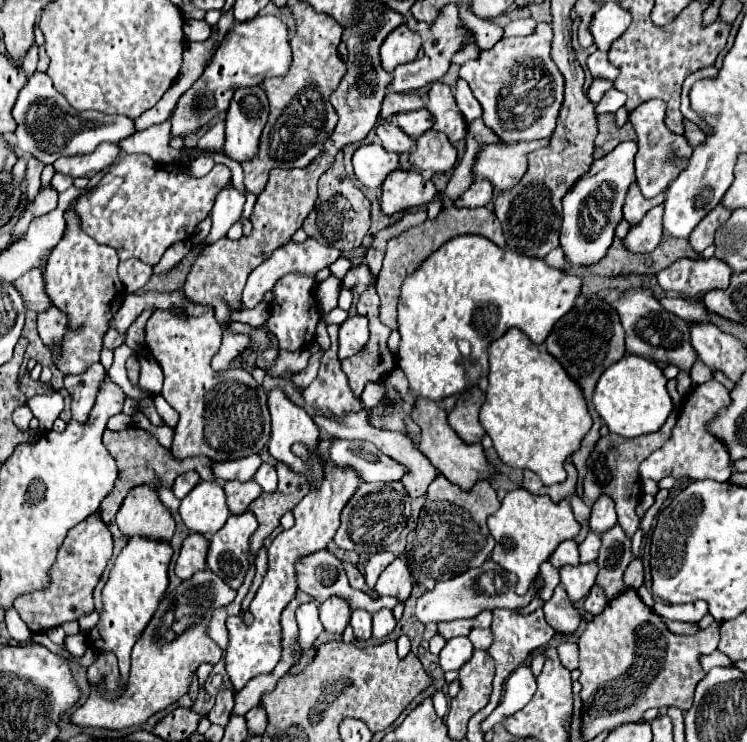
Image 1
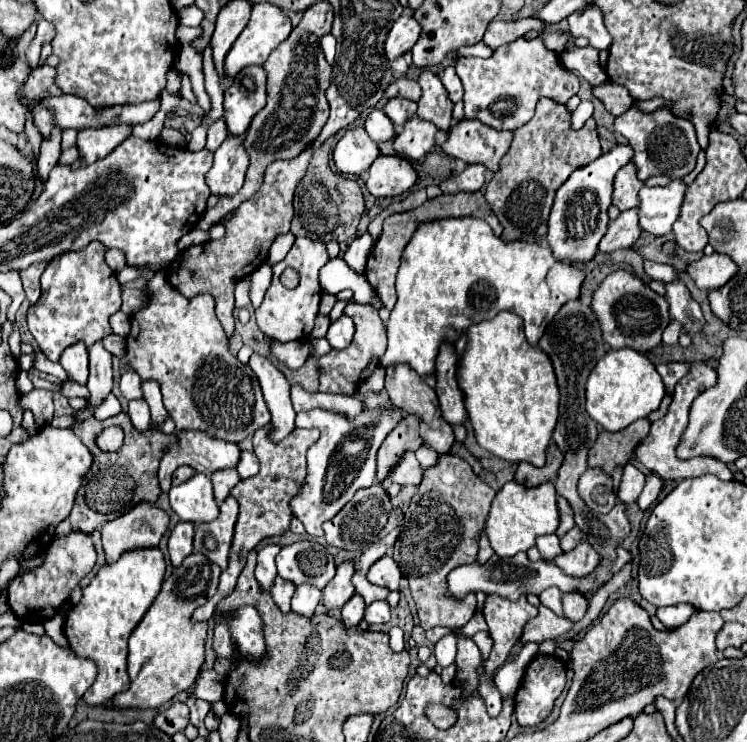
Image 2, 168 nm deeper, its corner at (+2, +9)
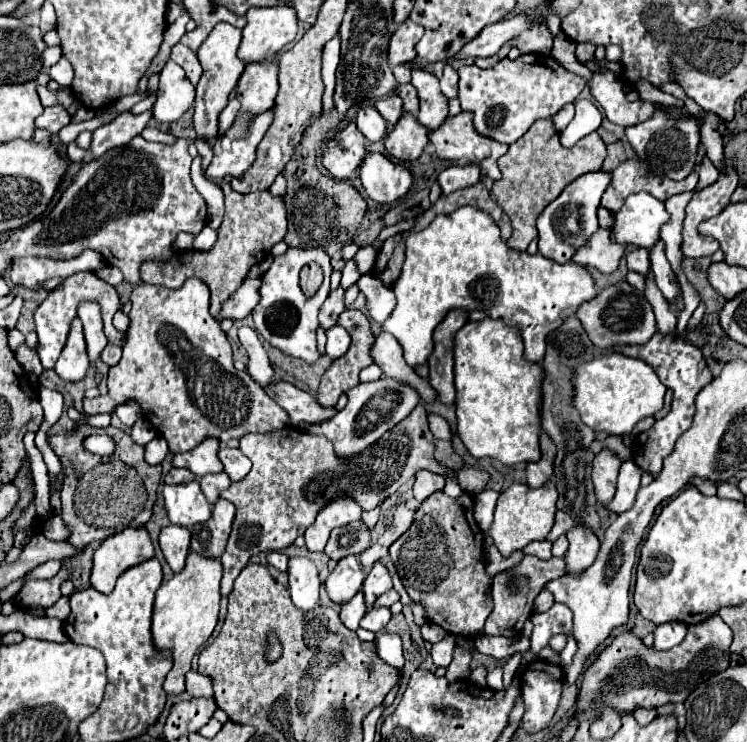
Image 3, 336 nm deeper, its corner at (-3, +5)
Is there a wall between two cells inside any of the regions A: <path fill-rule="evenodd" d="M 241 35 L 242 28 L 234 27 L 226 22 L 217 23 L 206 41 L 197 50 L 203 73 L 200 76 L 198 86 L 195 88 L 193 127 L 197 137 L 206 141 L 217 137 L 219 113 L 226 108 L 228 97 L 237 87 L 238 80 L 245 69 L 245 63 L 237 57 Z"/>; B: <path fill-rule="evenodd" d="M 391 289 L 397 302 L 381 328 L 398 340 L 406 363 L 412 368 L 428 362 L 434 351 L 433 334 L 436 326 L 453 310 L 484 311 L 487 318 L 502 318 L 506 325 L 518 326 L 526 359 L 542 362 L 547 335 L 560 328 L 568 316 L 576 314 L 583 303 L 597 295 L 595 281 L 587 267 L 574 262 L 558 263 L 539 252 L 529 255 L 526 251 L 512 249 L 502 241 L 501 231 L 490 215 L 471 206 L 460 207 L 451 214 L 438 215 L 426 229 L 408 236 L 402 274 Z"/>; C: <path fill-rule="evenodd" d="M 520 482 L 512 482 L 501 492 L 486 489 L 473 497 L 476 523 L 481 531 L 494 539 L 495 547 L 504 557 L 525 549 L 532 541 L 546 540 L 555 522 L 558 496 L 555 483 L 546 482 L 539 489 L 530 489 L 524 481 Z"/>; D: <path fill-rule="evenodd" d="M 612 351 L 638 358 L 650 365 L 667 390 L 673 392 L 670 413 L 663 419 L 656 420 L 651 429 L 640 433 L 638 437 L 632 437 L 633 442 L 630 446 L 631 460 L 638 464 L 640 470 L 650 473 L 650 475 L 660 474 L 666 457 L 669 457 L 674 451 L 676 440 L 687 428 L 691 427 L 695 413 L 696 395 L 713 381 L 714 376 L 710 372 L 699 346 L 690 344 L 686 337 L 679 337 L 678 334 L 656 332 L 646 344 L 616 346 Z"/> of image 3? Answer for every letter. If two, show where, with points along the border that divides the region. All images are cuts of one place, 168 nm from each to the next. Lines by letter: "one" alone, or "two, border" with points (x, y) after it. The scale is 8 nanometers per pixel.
A: one
B: one
C: two, border (501, 492), (497, 497), (491, 525), (486, 533)
D: one

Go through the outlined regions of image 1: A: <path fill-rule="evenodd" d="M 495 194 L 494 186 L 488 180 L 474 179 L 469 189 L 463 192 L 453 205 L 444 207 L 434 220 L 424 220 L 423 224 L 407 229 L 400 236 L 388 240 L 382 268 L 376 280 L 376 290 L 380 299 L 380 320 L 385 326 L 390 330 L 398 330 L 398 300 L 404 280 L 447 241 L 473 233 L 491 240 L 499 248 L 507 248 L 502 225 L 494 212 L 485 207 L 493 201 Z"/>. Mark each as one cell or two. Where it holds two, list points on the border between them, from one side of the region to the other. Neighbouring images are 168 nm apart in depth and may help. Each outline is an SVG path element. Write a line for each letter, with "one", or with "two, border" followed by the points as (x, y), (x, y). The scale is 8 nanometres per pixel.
A: two, border (453, 205), (458, 207), (484, 207)

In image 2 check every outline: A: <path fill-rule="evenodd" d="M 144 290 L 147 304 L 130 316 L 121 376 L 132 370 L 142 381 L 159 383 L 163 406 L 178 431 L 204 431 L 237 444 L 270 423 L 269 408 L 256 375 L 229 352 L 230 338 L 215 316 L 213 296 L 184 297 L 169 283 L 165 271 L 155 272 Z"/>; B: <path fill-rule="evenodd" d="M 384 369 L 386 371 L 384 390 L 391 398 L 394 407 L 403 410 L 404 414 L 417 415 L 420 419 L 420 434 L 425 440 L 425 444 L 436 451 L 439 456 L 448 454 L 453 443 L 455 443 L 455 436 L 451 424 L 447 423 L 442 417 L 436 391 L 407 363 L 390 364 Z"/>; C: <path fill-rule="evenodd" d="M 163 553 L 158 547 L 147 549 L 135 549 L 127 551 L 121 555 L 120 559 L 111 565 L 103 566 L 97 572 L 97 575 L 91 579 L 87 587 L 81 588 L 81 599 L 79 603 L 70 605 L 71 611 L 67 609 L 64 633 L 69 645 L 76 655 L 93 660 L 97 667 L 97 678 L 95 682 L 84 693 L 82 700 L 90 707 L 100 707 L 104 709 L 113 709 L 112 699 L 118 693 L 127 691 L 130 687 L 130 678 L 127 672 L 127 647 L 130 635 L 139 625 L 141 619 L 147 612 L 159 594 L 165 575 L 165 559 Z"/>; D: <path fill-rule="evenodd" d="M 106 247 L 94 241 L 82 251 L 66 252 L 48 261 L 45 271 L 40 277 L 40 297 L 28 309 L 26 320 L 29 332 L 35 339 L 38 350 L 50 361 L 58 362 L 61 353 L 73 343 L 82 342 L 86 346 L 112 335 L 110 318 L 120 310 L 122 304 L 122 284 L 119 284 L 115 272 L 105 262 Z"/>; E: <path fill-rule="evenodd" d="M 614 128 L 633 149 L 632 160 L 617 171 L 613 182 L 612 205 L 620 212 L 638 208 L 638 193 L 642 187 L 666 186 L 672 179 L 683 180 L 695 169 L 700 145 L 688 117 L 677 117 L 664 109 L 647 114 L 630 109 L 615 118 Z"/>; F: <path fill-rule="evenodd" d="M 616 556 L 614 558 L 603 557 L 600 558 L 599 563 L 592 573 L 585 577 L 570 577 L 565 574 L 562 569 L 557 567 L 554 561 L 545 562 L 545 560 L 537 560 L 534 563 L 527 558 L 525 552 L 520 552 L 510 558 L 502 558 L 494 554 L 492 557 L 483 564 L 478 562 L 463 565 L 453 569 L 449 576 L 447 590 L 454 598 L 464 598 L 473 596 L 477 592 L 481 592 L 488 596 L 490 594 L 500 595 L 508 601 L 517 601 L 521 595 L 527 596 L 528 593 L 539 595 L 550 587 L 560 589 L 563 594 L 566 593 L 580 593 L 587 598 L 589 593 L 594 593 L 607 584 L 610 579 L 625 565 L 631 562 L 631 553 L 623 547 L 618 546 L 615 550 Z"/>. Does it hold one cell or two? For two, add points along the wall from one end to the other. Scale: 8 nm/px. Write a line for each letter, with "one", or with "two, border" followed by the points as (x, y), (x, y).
A: one
B: one
C: one
D: one
E: two, border (632, 160), (636, 167), (636, 175), (641, 180), (659, 174), (672, 178)
F: one

